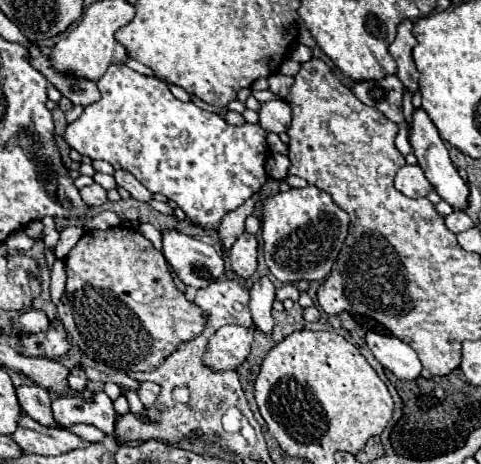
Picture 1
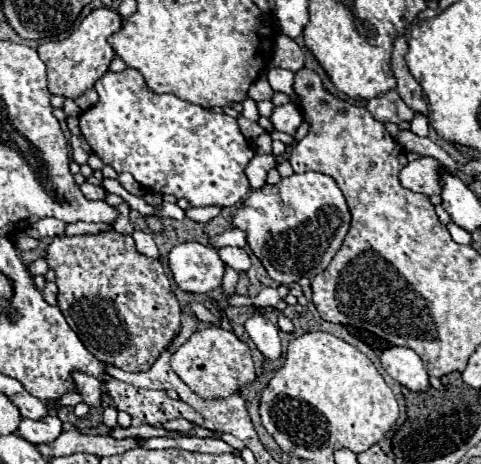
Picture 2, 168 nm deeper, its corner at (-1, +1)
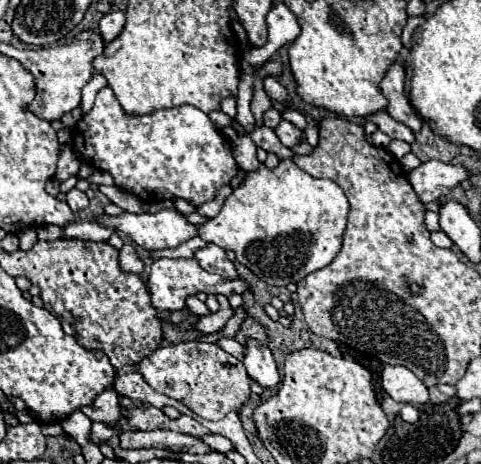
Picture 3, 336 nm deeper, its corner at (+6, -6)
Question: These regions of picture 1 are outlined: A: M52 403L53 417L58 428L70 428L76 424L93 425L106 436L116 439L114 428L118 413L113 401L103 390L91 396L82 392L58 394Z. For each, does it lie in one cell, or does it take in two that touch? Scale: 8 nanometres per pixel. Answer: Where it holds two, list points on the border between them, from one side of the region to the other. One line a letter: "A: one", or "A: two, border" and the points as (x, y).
A: one

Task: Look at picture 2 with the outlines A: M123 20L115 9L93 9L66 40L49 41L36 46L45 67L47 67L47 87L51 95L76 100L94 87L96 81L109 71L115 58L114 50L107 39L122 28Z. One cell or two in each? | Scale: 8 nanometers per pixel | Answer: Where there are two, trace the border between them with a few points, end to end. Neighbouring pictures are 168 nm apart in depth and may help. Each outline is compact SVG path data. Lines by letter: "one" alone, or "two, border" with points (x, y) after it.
A: one

